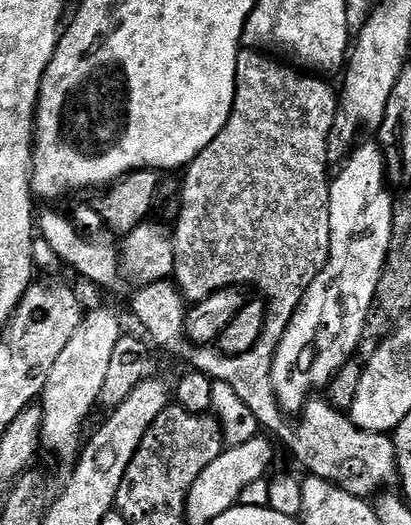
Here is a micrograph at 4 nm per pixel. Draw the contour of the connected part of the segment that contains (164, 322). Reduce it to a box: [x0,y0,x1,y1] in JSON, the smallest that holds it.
[131,279,227,381]

